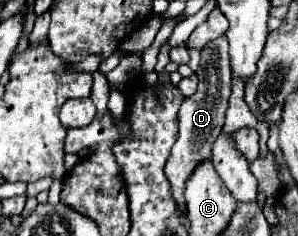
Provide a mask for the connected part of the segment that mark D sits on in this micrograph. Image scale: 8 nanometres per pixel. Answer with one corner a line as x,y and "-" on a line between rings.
220,36
216,40
210,40
200,56
200,66
196,70
198,76
198,90
194,96
186,98
180,112
178,112
178,120
180,120
180,134
176,144
172,146
172,154
166,162
166,176
172,184
172,194
178,202
178,206
184,204
184,180
188,178
188,174
206,158
212,156
210,148
212,142
216,140
216,136
220,134
222,126
224,126
224,112
228,108
228,96
232,90
232,70
230,70
230,58
228,58
228,38

